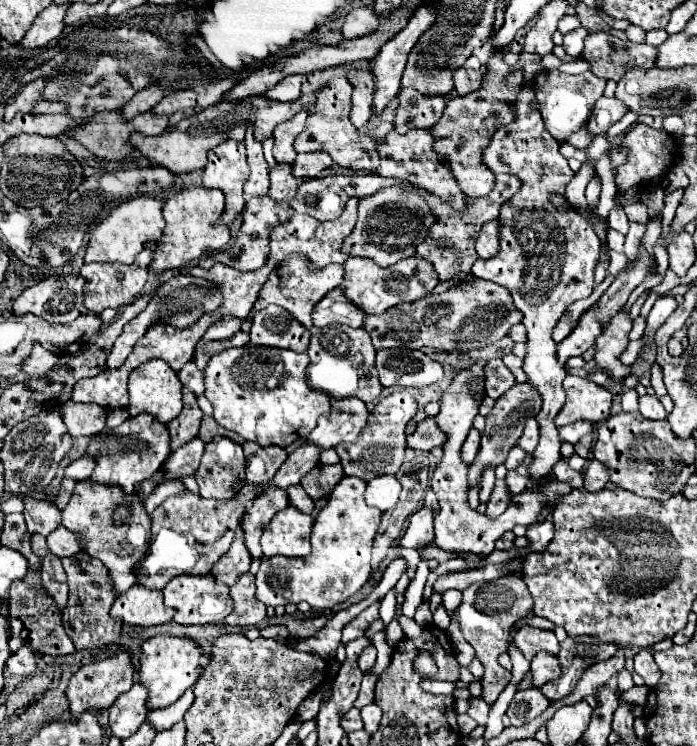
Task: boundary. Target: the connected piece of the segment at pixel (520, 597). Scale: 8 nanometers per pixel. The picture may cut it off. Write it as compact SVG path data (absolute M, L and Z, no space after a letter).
M507 575L493 583L473 583L467 589L463 589L463 601L455 609L455 617L459 621L463 637L475 649L477 659L483 663L481 697L485 699L487 705L493 705L499 693L511 681L511 671L503 669L497 659L501 653L507 651L507 637L509 637L509 629L513 627L513 623L519 617L527 615L529 611L533 611L533 599L529 595L529 589L525 587L525 581L519 575Z

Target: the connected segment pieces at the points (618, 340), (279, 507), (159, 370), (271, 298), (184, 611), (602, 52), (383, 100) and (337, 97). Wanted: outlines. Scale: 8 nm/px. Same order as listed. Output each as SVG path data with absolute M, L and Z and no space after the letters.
M619 311L617 317L611 319L609 327L605 327L605 331L597 337L597 365L599 361L607 361L609 367L603 367L607 369L615 379L623 379L629 375L631 367L625 367L619 363L619 355L625 351L627 347L627 333L631 331L631 325L633 321L629 319L629 313L623 313Z
M271 487L269 491L265 491L265 495L259 495L257 499L253 499L249 503L249 507L245 509L243 517L241 517L241 527L243 527L243 537L245 537L245 547L251 553L253 559L261 559L261 533L263 527L273 519L275 513L283 511L287 507L287 493L285 491L277 491L275 487Z
M151 359L139 365L129 375L129 415L135 417L139 413L153 415L159 423L169 423L181 413L183 401L181 401L181 381L177 379L177 373L169 369L161 359Z
M291 255L291 259L287 259L281 267L277 267L269 275L267 283L259 291L259 297L257 297L253 311L275 303L275 305L287 309L305 329L311 329L313 327L313 323L311 323L313 305L317 301L321 301L331 289L335 289L337 283L341 283L341 265L329 265L327 269L321 269L321 271L309 271L307 259L303 259L301 255Z
M177 575L163 589L165 605L175 609L173 621L179 625L209 625L221 623L233 611L233 601L229 597L229 587L213 583L213 575Z
M599 31L585 37L583 57L591 63L591 71L597 77L619 81L627 69L643 67L651 69L657 59L657 47L649 43L631 43Z
M429 3L425 7L419 7L415 13L413 13L413 19L407 23L405 29L401 29L393 39L389 39L389 43L385 43L381 47L381 51L377 53L377 57L373 59L373 77L375 77L375 91L373 91L373 115L379 115L387 105L389 101L397 95L399 91L399 79L403 75L403 69L405 69L405 63L407 63L407 55L409 51L413 49L413 43L417 43L419 35L423 31L427 31L429 23L435 21L435 7L437 3Z
M333 77L321 91L317 99L315 111L307 117L305 129L295 139L295 151L325 151L331 155L335 163L345 169L355 169L363 173L375 173L379 167L379 155L373 139L369 135L359 135L359 131L349 121L349 107L351 107L351 83L347 77Z

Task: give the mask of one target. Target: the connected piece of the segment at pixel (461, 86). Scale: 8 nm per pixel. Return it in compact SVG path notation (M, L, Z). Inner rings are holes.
M471 55L453 75L457 95L469 95L469 93L481 89L481 75L483 75L481 61L475 55Z

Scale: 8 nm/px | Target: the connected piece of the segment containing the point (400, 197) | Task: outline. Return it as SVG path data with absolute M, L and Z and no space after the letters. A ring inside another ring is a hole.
M387 187L359 201L357 225L343 241L341 251L349 257L367 257L381 267L389 267L399 259L415 255L419 235L423 235L429 225L433 225L433 215L425 199L421 199L417 193L401 191L399 187Z

